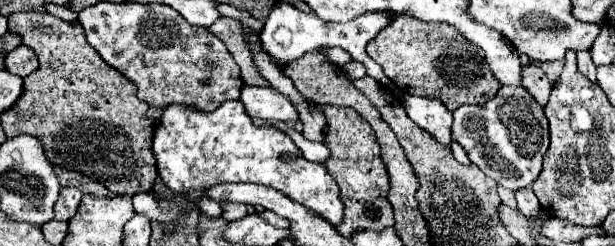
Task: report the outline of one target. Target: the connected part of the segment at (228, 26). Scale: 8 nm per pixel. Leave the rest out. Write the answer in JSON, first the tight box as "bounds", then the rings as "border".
{"bounds":[208,16,270,86],"border":[[[222,16],[222,18],[218,18],[208,30],[228,46],[230,54],[234,56],[236,64],[238,64],[240,70],[242,70],[242,80],[244,80],[244,84],[248,84],[248,86],[270,86],[270,84],[258,74],[258,70],[256,70],[256,66],[254,66],[254,60],[252,60],[252,56],[250,56],[250,46],[248,46],[248,42],[246,42],[244,26],[242,26],[238,20],[234,20],[234,18],[224,18],[224,16]]]}

